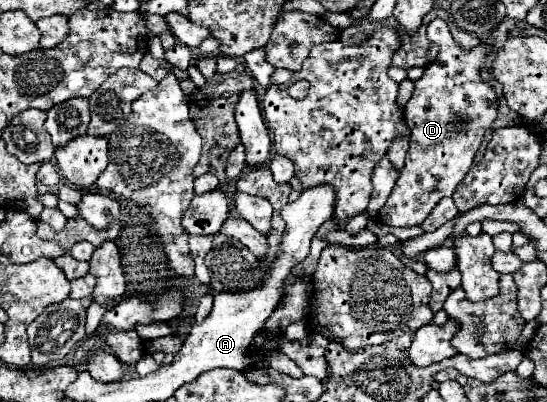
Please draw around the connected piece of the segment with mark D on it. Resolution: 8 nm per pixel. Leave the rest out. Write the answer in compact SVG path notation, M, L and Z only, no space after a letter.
M434 19L428 25L428 39L436 45L440 45L440 55L434 63L426 65L424 75L416 81L416 89L412 97L408 99L404 107L404 117L406 125L410 125L410 149L406 153L406 163L404 169L400 171L400 177L394 185L392 195L388 197L386 205L382 207L382 213L378 213L376 221L386 223L386 225L396 225L396 227L418 227L422 221L430 215L434 205L442 197L450 197L458 183L466 177L474 163L474 155L484 139L484 133L492 127L496 115L498 115L498 97L496 91L490 83L486 83L480 77L480 69L486 63L488 53L492 47L486 41L480 41L472 49L462 49L460 45L454 43L448 25L444 19Z

